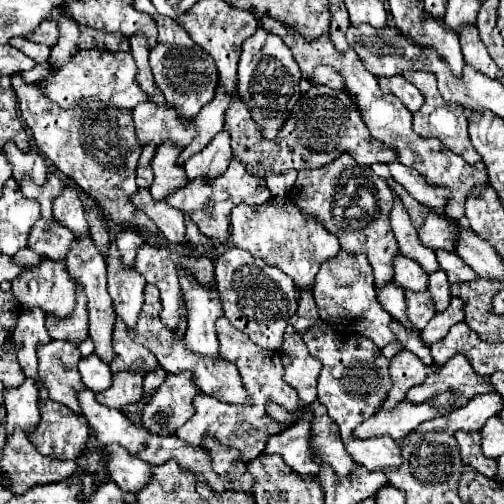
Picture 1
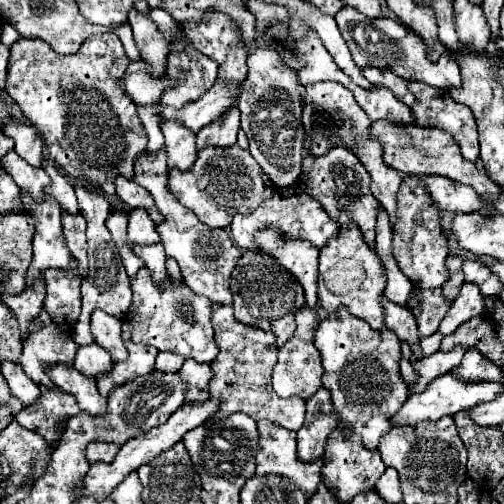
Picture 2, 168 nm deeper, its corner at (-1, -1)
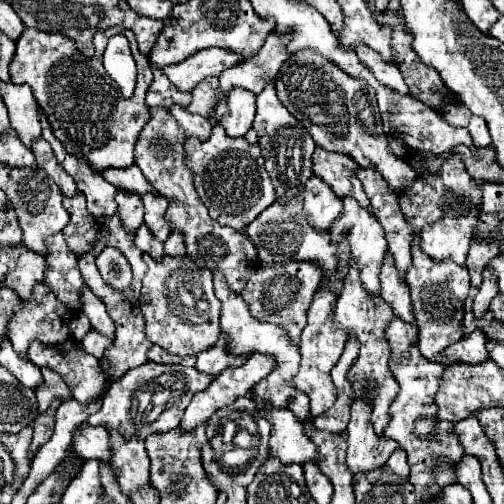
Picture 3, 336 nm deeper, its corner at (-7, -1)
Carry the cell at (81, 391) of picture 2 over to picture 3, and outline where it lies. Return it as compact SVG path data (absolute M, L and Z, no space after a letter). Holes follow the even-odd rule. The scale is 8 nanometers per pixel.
M69 338L67 342L57 344L57 346L43 346L39 342L33 342L29 346L29 360L33 364L37 364L39 368L45 366L45 368L51 368L53 372L57 372L65 380L65 384L71 388L73 398L81 404L91 404L107 392L107 380L99 368L99 360L95 356L89 356L87 352L83 352L81 342L77 342L73 338Z

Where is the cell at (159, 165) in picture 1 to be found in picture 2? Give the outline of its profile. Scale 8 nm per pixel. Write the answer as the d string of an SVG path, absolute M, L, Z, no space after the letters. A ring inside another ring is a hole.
M163 120L161 130L165 134L165 150L169 154L169 168L189 170L197 156L195 134L177 120Z

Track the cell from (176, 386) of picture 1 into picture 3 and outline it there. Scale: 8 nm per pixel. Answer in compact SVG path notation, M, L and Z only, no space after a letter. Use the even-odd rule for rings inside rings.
M221 334L215 348L209 348L197 356L195 368L199 372L207 372L209 376L219 376L223 370L233 368L233 366L241 366L243 362L247 362L245 356L229 356L225 352L225 336Z

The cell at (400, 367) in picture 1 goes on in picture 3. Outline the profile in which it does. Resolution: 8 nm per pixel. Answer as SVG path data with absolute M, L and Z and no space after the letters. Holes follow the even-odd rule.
M481 330L471 332L467 338L451 344L451 348L447 348L447 352L443 352L443 356L447 356L447 360L451 360L451 364L443 364L443 366L449 368L453 364L479 364L479 362L487 360L485 342L487 342L487 338L483 336Z

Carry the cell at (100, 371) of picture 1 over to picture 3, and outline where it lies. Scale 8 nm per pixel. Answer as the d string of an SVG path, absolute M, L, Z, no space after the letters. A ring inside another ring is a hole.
M91 330L91 332L83 338L83 342L81 342L83 350L85 350L85 352L89 352L91 356L95 356L97 360L101 360L101 358L103 358L105 350L107 350L111 344L113 344L113 342L111 342L109 338L101 336L101 334L99 334L99 332L95 332L95 330Z

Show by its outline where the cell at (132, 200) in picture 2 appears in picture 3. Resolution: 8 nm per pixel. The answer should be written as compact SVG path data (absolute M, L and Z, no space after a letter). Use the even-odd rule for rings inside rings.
M135 164L125 168L125 170L109 168L107 172L103 172L103 176L107 182L111 182L115 188L119 188L127 194L139 194L139 196L157 194L155 188L151 188L151 184L145 180L145 176L141 174L141 170Z

